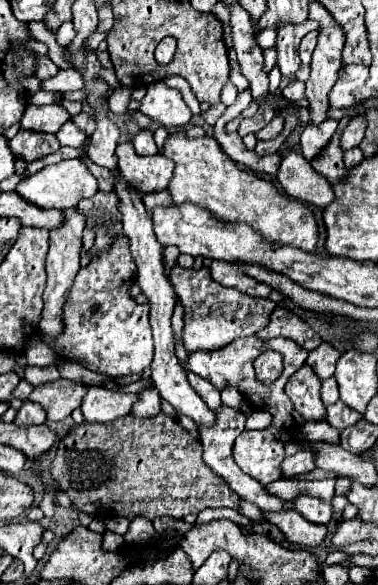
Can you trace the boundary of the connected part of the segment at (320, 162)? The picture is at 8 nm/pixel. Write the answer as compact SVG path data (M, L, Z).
M344 117L340 119L340 125L336 133L333 135L330 143L322 150L320 155L311 161L312 167L322 175L330 183L334 181L340 181L346 173L346 167L344 167L344 161L342 161L342 149L340 149L340 133L344 129L344 125L350 121L350 117Z

